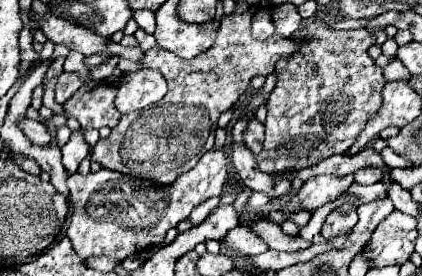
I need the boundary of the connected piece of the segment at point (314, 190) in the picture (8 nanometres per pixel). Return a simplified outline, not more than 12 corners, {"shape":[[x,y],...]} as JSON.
{"shape":[[314,176],[284,208],[314,212],[354,184],[348,176]]}

